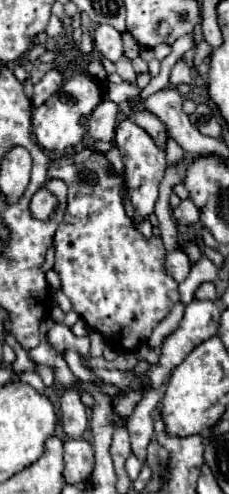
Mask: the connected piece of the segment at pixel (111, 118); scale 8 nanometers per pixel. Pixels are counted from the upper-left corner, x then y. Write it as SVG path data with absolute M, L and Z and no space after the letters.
M113 101L99 103L99 107L95 107L91 121L89 121L89 135L93 139L113 141L115 127L117 127L117 111L119 107Z

